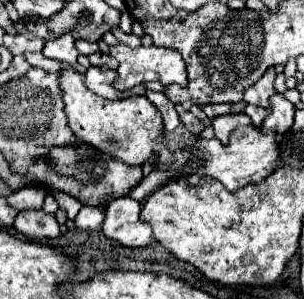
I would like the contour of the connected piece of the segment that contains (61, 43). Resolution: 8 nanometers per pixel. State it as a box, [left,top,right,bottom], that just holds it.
[43,33,77,65]

